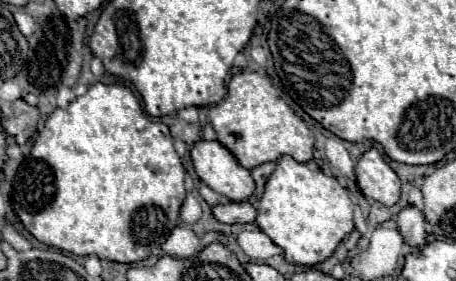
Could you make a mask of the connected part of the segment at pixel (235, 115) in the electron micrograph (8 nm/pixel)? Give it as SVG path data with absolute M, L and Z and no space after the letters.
M257 72L235 74L229 82L227 96L219 104L211 106L209 120L217 132L217 140L247 170L263 162L275 162L285 154L295 158L297 162L309 162L313 158L313 144L315 144L313 132L277 96L275 86L263 74Z

